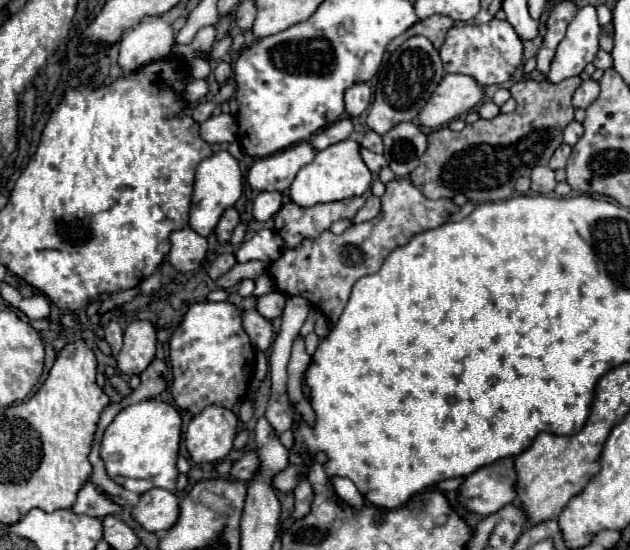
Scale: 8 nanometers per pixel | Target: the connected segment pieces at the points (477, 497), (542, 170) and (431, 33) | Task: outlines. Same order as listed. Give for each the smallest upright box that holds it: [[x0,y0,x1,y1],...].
[[460,459,516,515],[530,165,556,195],[390,15,450,51]]

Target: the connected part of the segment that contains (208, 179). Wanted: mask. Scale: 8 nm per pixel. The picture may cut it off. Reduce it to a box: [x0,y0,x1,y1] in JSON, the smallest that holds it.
[190,151,242,237]

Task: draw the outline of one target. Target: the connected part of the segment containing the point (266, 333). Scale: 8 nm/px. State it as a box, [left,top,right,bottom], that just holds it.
[244,311,272,351]

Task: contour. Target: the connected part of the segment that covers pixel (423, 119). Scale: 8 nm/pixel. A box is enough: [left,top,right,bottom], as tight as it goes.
[418,73,484,129]

